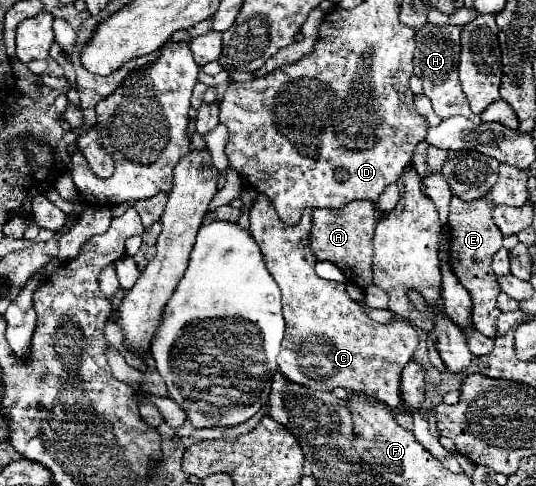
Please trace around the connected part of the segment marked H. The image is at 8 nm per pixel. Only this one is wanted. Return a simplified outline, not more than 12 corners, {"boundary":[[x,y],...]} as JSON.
{"boundary":[[461,26],[415,30],[415,76],[439,118],[471,112],[457,74]]}

